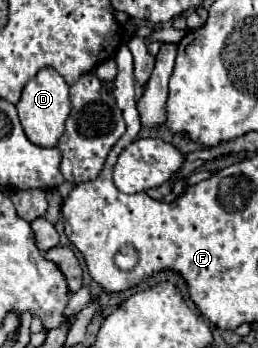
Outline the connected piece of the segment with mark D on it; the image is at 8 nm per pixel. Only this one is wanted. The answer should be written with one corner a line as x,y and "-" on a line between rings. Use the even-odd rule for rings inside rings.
43,68
23,88
21,100
17,102
17,112
19,112
19,120
23,124
23,130
25,130
27,138
37,146
51,148
51,146
57,144
57,140
65,132
65,120
71,112
69,86
61,78
61,74
57,74
57,70

